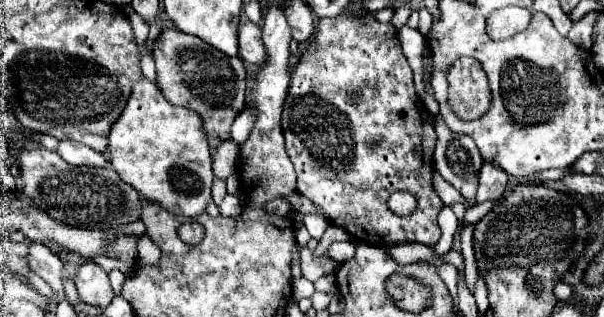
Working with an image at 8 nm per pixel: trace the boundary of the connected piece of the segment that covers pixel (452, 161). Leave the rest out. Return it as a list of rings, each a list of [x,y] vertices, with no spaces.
[[[439,114],[435,116],[435,130],[439,136],[433,154],[435,170],[469,202],[475,204],[475,190],[483,160],[473,138],[465,134],[453,134],[451,130],[447,130]]]

